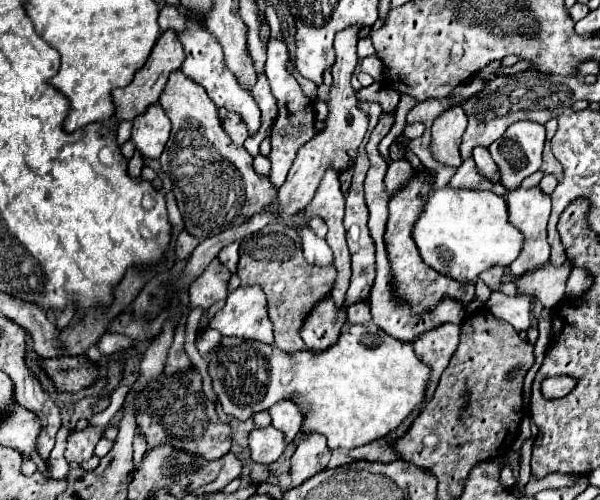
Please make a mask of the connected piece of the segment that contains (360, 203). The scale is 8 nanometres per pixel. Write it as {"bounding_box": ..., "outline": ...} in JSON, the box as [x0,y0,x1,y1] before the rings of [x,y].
{"bounding_box":[344,142,374,306],"outline":[[[362,142],[362,146],[358,148],[358,156],[354,162],[354,178],[352,178],[352,186],[346,194],[346,216],[344,216],[344,228],[346,228],[346,240],[348,240],[348,248],[350,248],[350,256],[352,256],[352,278],[350,278],[350,288],[346,292],[346,306],[366,300],[374,282],[374,240],[370,238],[368,232],[368,206],[364,202],[364,178],[366,178],[366,170],[370,168],[370,160],[366,158],[366,150],[364,150],[366,142]]]}

